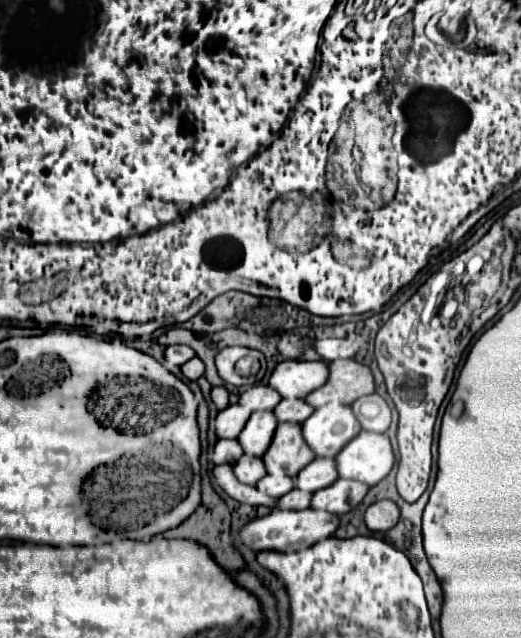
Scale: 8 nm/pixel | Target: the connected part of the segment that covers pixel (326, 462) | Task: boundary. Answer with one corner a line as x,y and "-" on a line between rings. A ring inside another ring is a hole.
315,458
295,476
295,488
305,492
315,492
327,488
337,480
335,460
333,458

